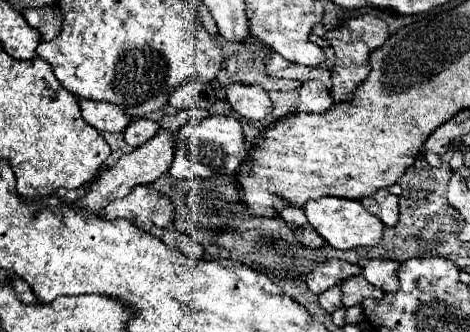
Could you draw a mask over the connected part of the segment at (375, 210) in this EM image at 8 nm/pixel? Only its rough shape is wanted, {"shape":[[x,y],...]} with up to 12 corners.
{"shape":[[378,190],[362,200],[384,226],[398,224],[398,196]]}

